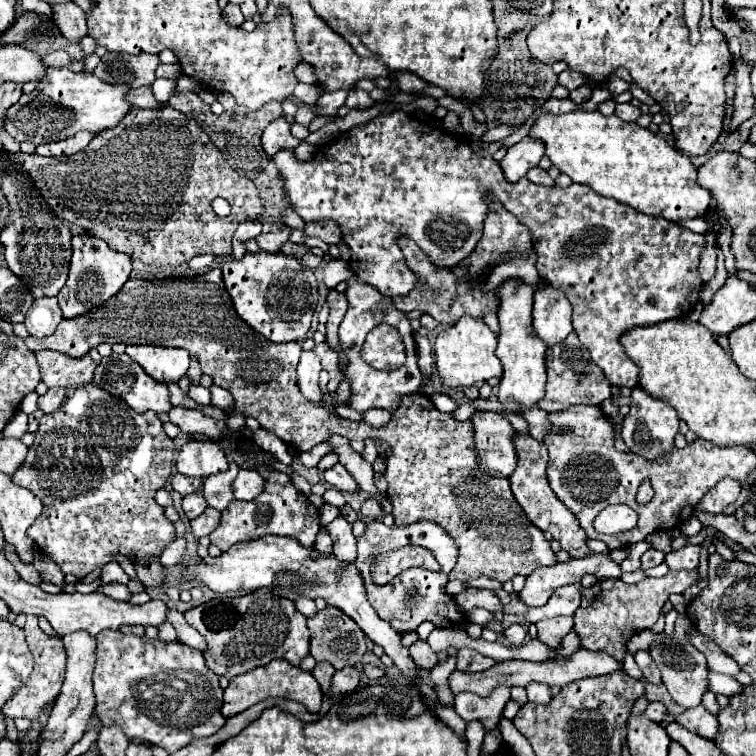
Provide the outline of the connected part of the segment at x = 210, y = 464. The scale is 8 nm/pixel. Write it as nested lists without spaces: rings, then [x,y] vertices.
[[[188,441],[180,449],[176,469],[188,477],[208,477],[228,469],[224,451],[214,441]]]

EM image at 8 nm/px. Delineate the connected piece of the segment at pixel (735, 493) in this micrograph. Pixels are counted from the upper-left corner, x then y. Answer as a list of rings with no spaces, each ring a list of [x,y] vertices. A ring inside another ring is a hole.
[[[722,479],[712,491],[708,491],[708,495],[704,495],[704,499],[700,501],[702,511],[724,511],[728,505],[732,505],[738,497],[740,497],[740,483],[736,483],[734,479]]]

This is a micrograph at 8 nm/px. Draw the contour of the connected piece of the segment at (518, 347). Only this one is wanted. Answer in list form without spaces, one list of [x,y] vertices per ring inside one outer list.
[[[508,279],[500,285],[500,337],[496,357],[500,359],[504,373],[498,385],[498,401],[508,413],[522,415],[524,409],[536,407],[544,399],[546,385],[546,345],[536,337],[532,329],[532,297],[534,289],[520,279]]]

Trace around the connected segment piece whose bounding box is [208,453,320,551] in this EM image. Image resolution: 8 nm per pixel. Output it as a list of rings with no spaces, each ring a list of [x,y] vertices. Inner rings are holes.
[[[264,453],[258,459],[260,471],[266,477],[264,493],[258,495],[250,503],[232,503],[228,509],[224,509],[220,527],[208,535],[210,541],[220,551],[228,551],[236,543],[242,543],[242,541],[248,541],[248,539],[258,539],[258,537],[264,537],[264,535],[286,535],[286,537],[300,539],[300,543],[304,543],[304,545],[315,544],[316,533],[320,529],[318,509],[310,507],[308,499],[294,489],[294,485],[290,483],[290,477],[286,473],[266,473],[264,467],[270,467],[268,459],[270,459],[268,453]]]

